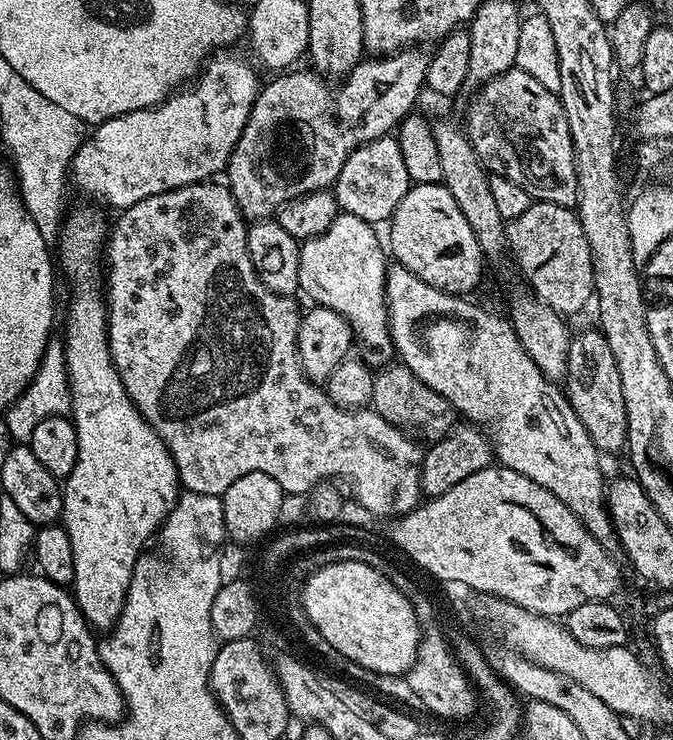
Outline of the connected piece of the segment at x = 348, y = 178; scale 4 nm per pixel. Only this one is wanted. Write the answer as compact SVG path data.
M389 134L377 140L366 142L349 154L336 179L334 195L340 212L354 214L354 218L362 218L367 224L380 226L383 220L384 223L391 221L398 202L402 202L409 187L410 181L406 174L406 161L402 159L402 150L398 146L395 135Z

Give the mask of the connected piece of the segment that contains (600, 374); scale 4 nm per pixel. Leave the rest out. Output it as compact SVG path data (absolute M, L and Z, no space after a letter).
M593 328L588 334L580 334L577 338L575 335L570 354L564 379L565 399L586 427L597 451L621 453L628 441L628 423L621 378L610 344L602 332Z

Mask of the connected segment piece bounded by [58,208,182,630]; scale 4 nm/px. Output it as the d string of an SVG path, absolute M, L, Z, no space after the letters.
M76 208L67 213L62 221L62 227L58 237L58 249L60 248L60 262L58 264L64 267L64 272L73 280L76 285L72 288L72 301L68 304L68 325L64 328L62 339L64 342L64 365L68 371L68 389L72 395L72 411L70 419L76 428L78 434L78 458L74 462L74 470L70 470L68 476L63 477L62 491L64 493L64 510L62 513L62 526L66 530L66 534L70 538L70 546L74 550L74 579L70 585L70 591L76 601L76 605L80 607L80 613L84 619L88 621L93 629L111 630L116 627L116 620L120 617L120 611L124 605L124 599L128 593L130 586L130 578L132 571L136 565L136 559L145 551L144 543L151 536L155 537L159 533L164 519L167 518L172 507L175 506L177 500L180 499L182 485L178 478L178 470L174 466L174 458L170 454L168 447L162 442L160 433L153 430L150 422L146 422L146 418L134 406L134 402L130 398L130 394L124 386L122 380L118 378L118 370L112 361L110 354L110 346L108 345L108 305L106 303L106 292L103 287L96 285L95 276L102 272L102 245L106 240L106 228L96 224L96 212L92 208Z

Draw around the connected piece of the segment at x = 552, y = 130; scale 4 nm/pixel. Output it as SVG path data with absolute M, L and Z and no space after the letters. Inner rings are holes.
M511 68L508 72L487 80L479 89L476 101L468 108L466 131L476 147L478 158L486 166L491 165L492 156L503 175L509 176L532 195L533 201L545 200L558 206L572 208L576 202L576 155L572 149L570 126L566 122L564 107L557 93L546 90L538 78L530 78L526 70Z

